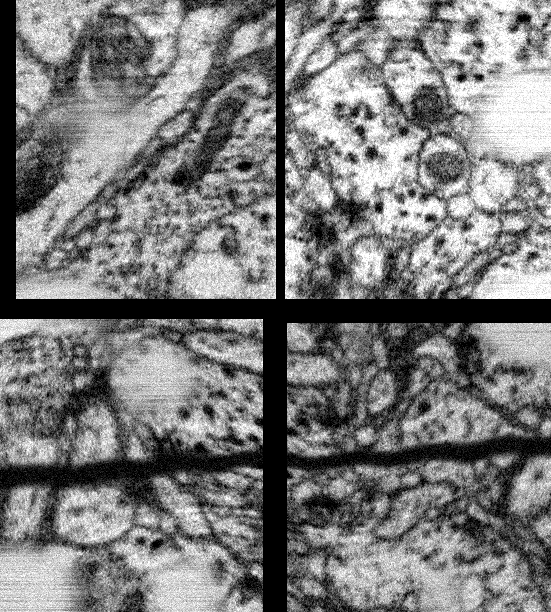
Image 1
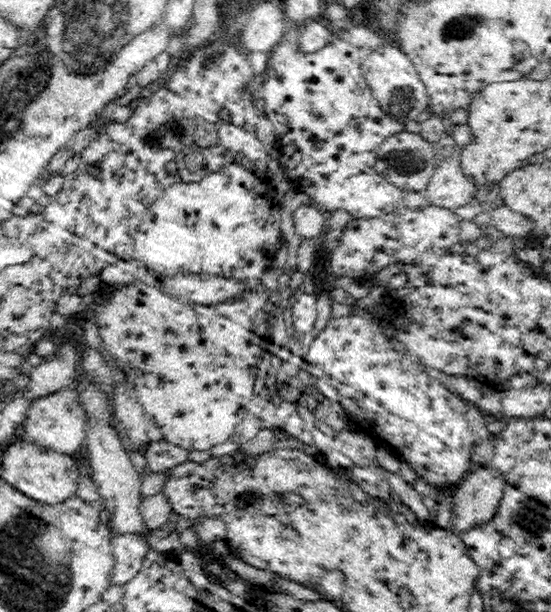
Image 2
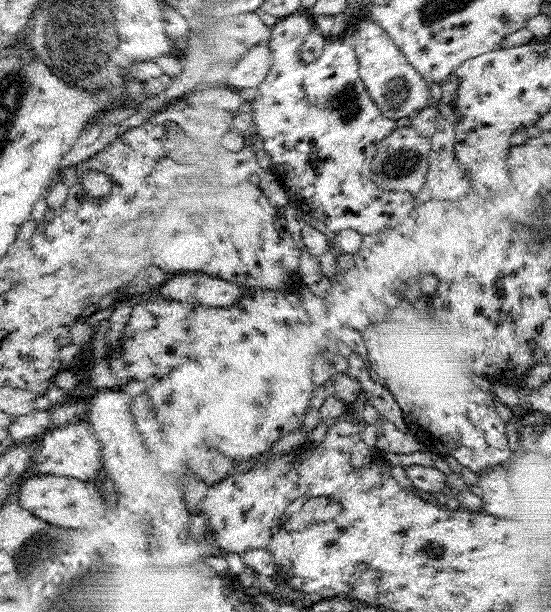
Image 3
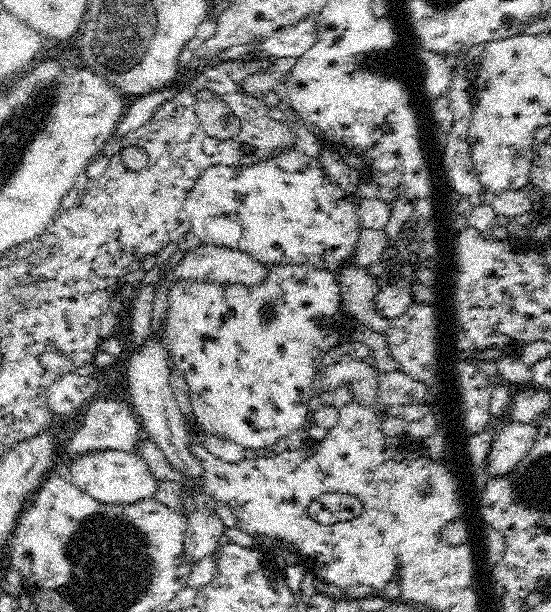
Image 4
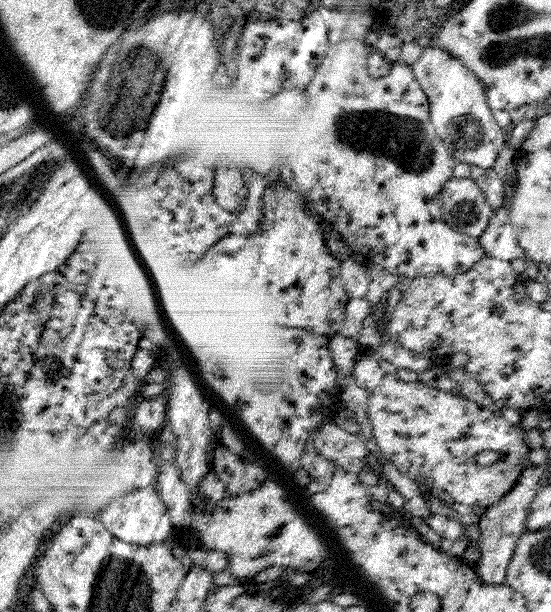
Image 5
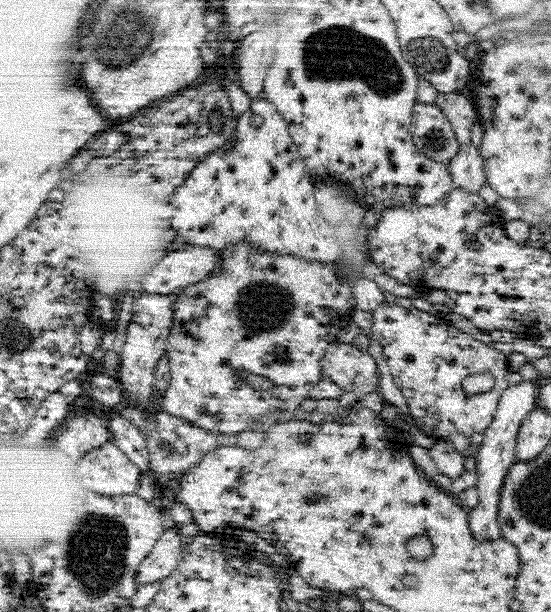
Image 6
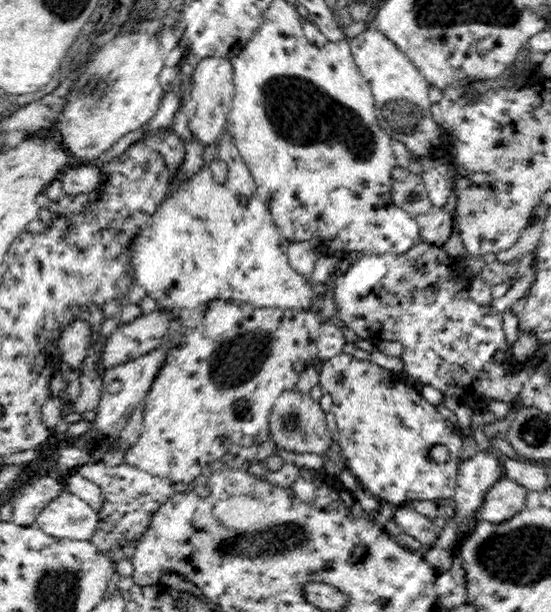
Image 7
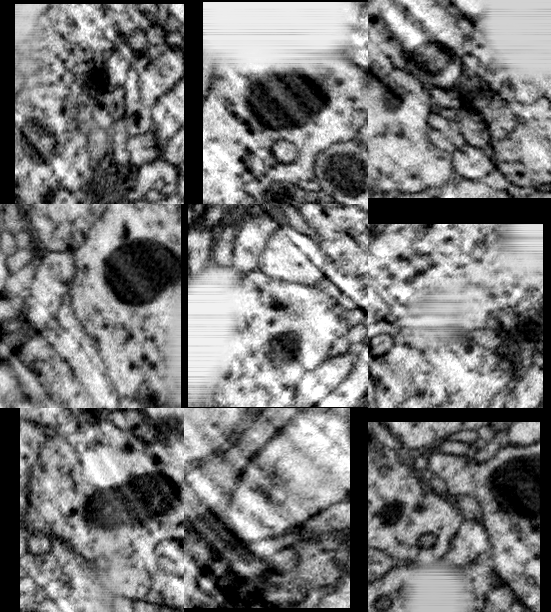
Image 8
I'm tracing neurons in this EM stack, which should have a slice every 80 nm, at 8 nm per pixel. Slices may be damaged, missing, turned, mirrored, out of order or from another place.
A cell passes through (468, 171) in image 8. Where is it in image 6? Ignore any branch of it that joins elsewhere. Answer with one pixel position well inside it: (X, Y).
(468, 171)

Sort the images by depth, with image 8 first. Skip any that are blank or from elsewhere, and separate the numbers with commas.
8, 7, 6, 5, 4, 3, 2, 1

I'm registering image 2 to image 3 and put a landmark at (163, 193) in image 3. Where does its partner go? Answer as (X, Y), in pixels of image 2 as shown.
(151, 180)

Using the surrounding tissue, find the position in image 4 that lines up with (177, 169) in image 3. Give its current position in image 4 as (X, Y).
(214, 142)

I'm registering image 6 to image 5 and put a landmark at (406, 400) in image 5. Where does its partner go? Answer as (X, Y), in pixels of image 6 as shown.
(405, 324)

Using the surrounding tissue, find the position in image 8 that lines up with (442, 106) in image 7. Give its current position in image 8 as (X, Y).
(477, 49)

